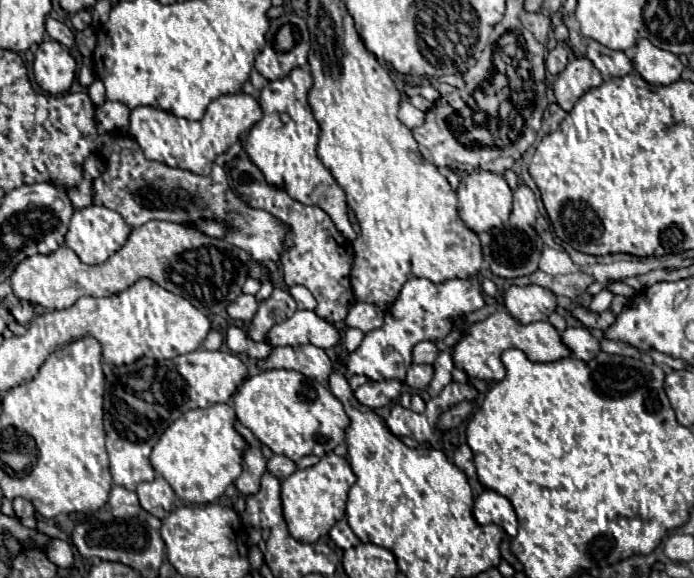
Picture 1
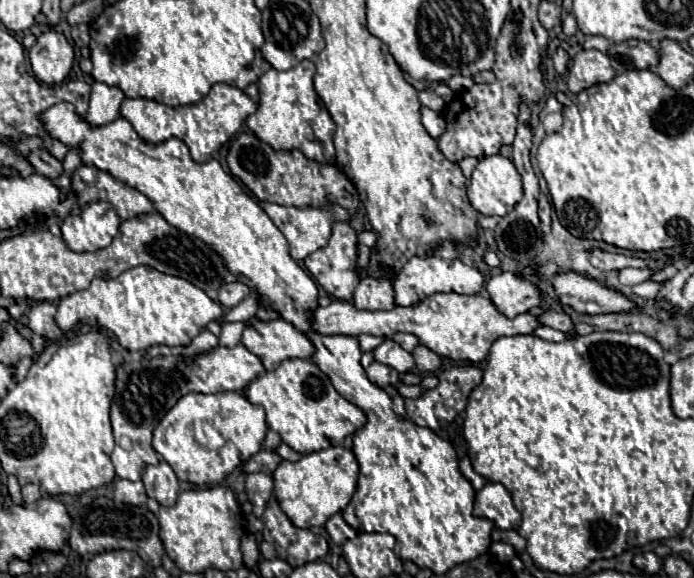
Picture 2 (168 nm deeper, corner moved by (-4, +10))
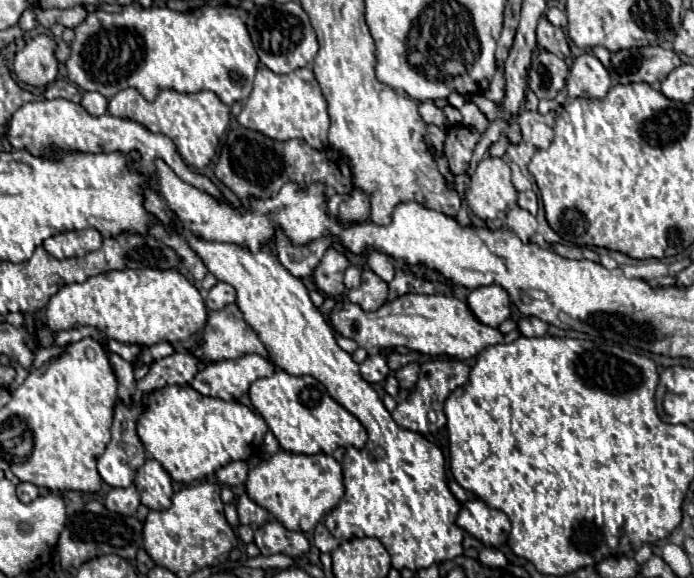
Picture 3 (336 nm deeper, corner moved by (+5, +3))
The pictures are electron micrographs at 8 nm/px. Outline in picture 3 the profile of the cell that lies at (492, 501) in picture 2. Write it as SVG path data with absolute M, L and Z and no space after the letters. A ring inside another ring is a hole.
M468 500L466 506L462 506L456 524L486 546L494 548L502 546L510 534L508 516L500 510L488 508L482 500Z

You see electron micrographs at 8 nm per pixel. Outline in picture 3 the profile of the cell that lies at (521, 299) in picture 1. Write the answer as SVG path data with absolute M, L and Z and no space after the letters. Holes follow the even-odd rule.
M496 284L472 290L468 296L468 306L480 322L492 328L498 328L512 314L508 292Z

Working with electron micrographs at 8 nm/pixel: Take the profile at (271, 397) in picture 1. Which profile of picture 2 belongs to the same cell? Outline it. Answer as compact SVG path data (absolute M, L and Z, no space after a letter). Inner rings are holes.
M287 359L275 371L257 377L247 387L247 399L265 409L267 425L301 455L343 443L347 435L359 431L367 421L365 413L343 399L329 377L309 359Z

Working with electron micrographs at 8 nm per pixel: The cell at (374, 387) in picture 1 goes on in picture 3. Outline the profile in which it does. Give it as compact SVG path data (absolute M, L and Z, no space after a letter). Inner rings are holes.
M370 354L362 364L360 364L360 376L370 382L384 382L390 370L386 368L386 354Z

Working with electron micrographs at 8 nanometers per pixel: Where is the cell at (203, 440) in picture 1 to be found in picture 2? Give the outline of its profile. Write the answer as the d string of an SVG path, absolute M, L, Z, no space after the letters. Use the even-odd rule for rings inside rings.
M187 393L153 429L153 449L175 469L181 481L195 485L219 485L235 467L263 447L267 433L265 411L241 393Z

